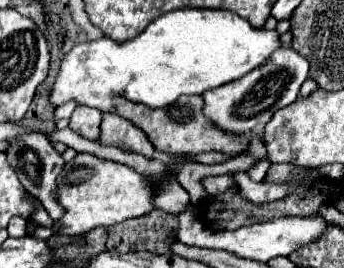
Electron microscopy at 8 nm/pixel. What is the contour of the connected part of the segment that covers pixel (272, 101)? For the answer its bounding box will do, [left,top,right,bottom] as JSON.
[203,47,309,158]

